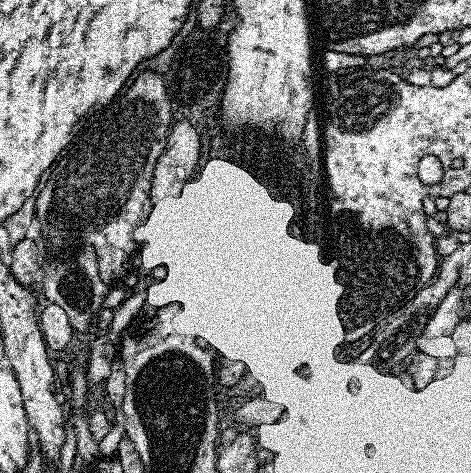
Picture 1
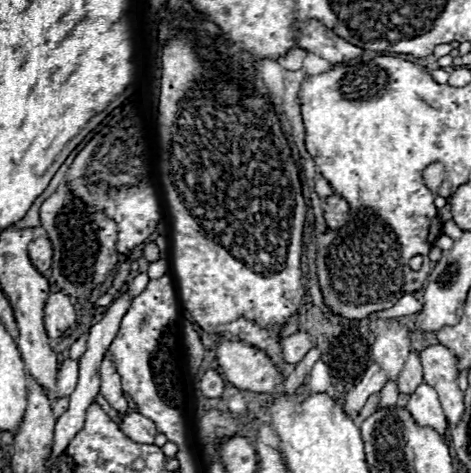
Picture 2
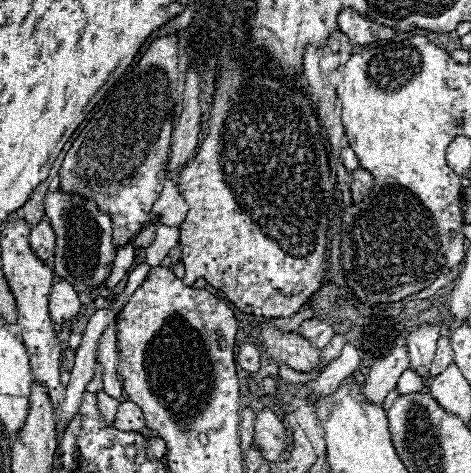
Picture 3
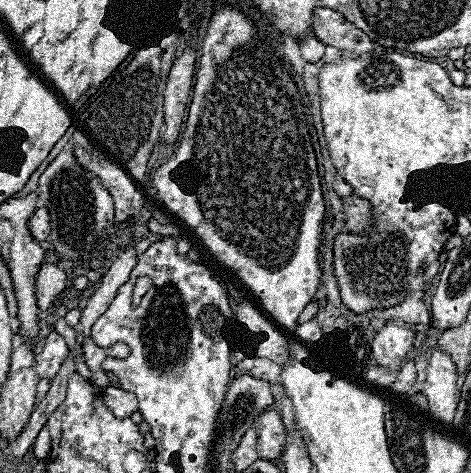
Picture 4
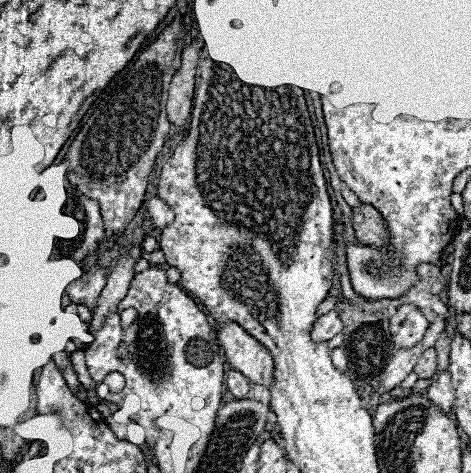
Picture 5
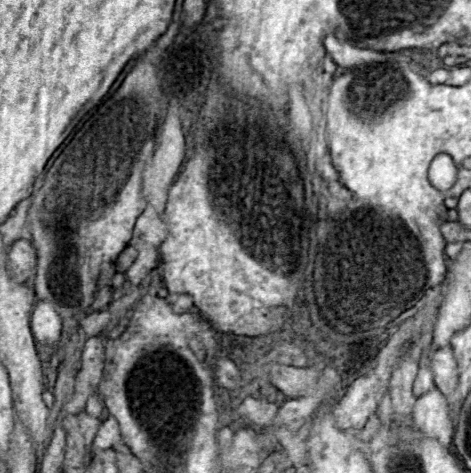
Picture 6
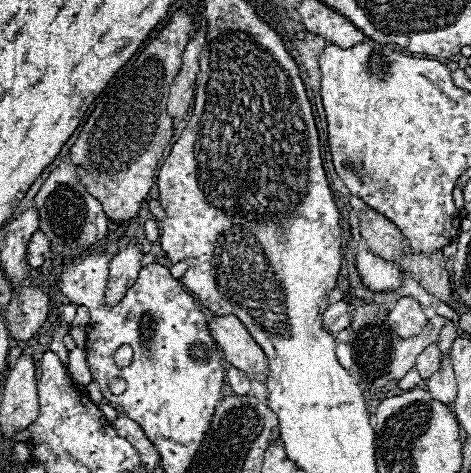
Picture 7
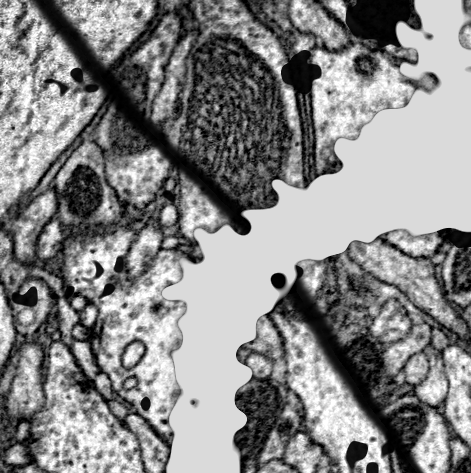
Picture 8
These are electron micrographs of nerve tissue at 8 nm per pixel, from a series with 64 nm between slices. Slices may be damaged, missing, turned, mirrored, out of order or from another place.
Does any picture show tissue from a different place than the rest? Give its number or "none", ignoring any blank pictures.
none

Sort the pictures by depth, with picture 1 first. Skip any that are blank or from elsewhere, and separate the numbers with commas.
1, 6, 3, 2, 4, 5, 7, 8

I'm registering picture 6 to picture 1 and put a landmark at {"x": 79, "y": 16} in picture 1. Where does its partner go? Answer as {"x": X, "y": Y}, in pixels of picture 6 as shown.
{"x": 69, "y": 17}

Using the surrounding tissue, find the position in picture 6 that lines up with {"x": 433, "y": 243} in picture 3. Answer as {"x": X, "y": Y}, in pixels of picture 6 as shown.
{"x": 416, "y": 263}

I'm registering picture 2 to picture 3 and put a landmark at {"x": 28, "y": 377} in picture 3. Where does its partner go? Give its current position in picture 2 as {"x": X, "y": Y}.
{"x": 27, "y": 392}

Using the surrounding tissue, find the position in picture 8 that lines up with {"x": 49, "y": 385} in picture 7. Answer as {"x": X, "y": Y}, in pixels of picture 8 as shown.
{"x": 55, "y": 380}

